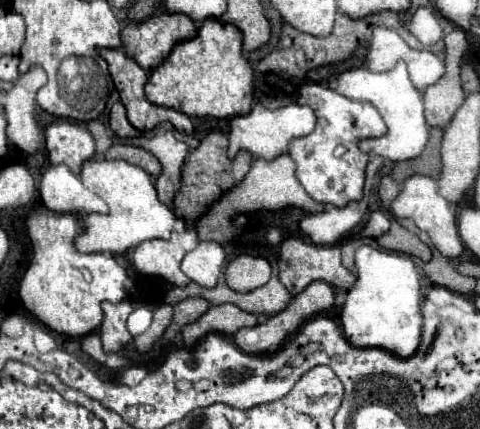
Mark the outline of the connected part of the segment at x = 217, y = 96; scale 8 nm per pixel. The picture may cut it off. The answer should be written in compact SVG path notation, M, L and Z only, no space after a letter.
M205 19L193 39L177 43L165 63L161 63L145 85L145 95L153 105L171 107L189 117L233 117L245 115L253 103L251 63L243 57L241 31L217 19Z

